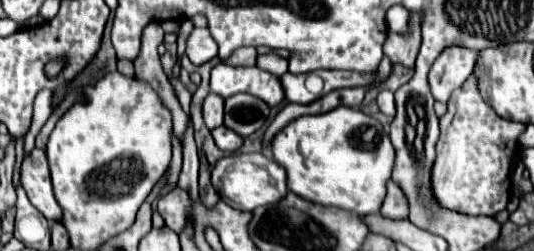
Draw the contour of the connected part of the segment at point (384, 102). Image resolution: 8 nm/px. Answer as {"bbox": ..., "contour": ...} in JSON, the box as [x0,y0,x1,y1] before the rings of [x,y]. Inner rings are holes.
{"bbox":[377,91,395,117],"contour":[[[379,91],[379,95],[377,95],[377,105],[379,105],[379,111],[381,113],[385,113],[385,115],[389,115],[389,117],[393,117],[395,115],[395,97],[393,97],[393,93],[391,91]]]}

